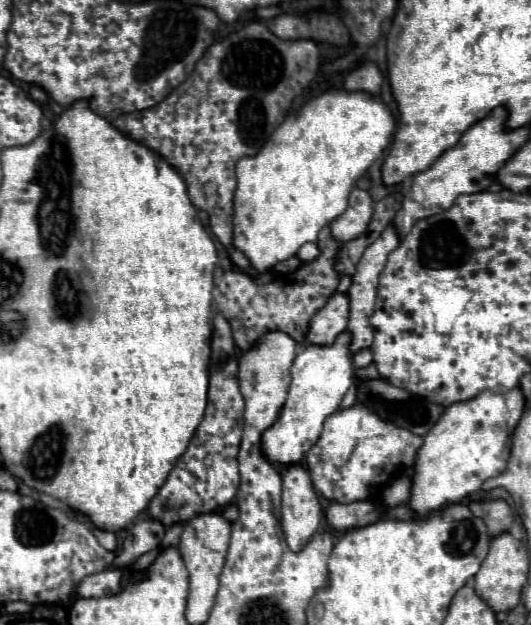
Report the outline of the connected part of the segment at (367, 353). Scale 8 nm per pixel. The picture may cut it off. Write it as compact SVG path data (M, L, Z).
M363 349L363 351L359 351L359 353L353 357L353 363L355 363L357 369L365 369L365 367L369 367L369 365L373 363L371 349Z

